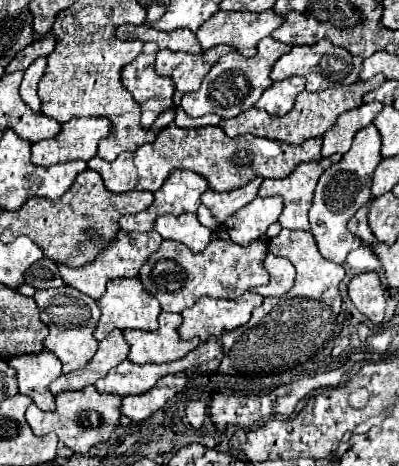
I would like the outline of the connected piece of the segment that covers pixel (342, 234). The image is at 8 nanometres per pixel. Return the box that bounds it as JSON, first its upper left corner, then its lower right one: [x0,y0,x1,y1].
[310,125,382,263]

